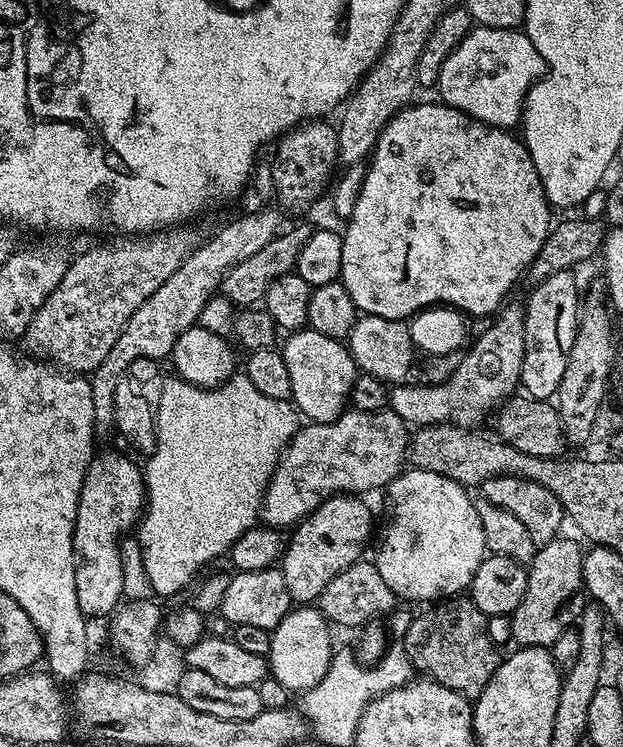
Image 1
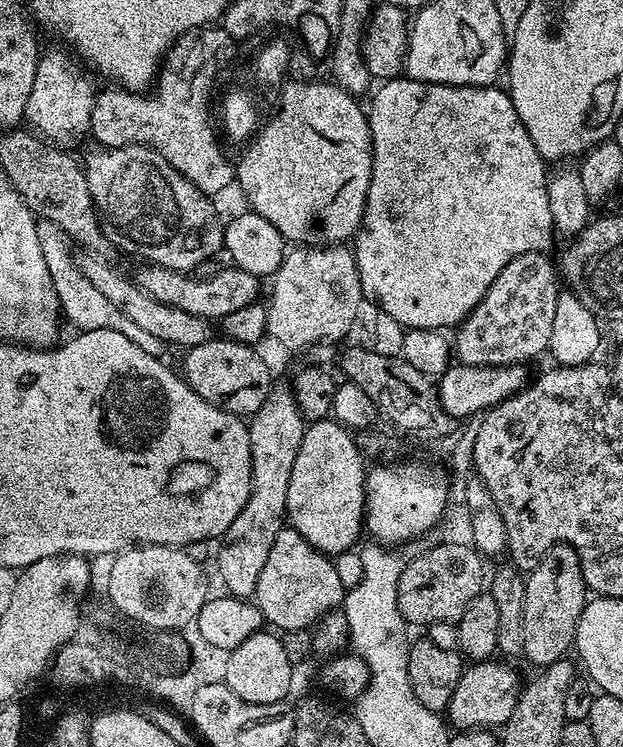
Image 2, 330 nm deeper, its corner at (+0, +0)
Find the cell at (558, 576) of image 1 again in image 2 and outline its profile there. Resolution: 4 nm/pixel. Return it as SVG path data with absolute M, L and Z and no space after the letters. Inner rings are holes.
M500 658L472 662L458 678L454 694L446 709L446 720L456 730L496 730L514 712L517 695L522 688L522 679L511 668L511 663ZM504 663L504 664L503 664Z

